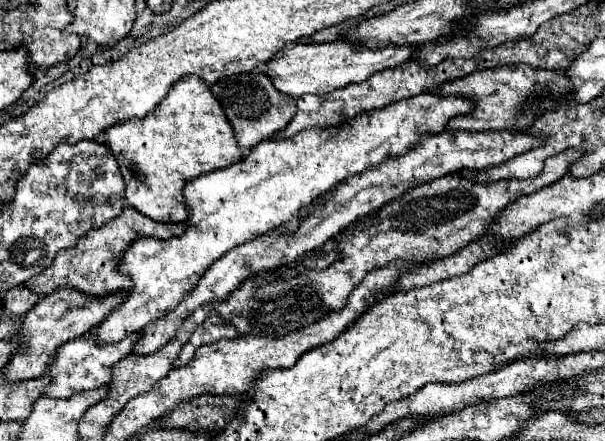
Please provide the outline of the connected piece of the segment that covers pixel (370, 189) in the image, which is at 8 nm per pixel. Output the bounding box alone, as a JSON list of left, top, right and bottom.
[132,130,544,354]

